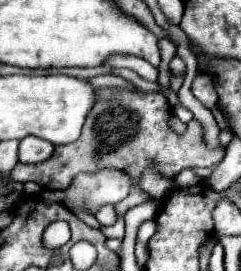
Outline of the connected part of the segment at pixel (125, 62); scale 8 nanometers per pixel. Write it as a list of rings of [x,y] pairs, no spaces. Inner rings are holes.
[[[113,54],[113,58],[105,60],[105,66],[111,68],[129,68],[135,70],[141,78],[149,80],[149,82],[157,82],[157,68],[149,66],[149,62],[145,62],[143,58],[135,58],[135,56],[121,56],[121,54]]]

